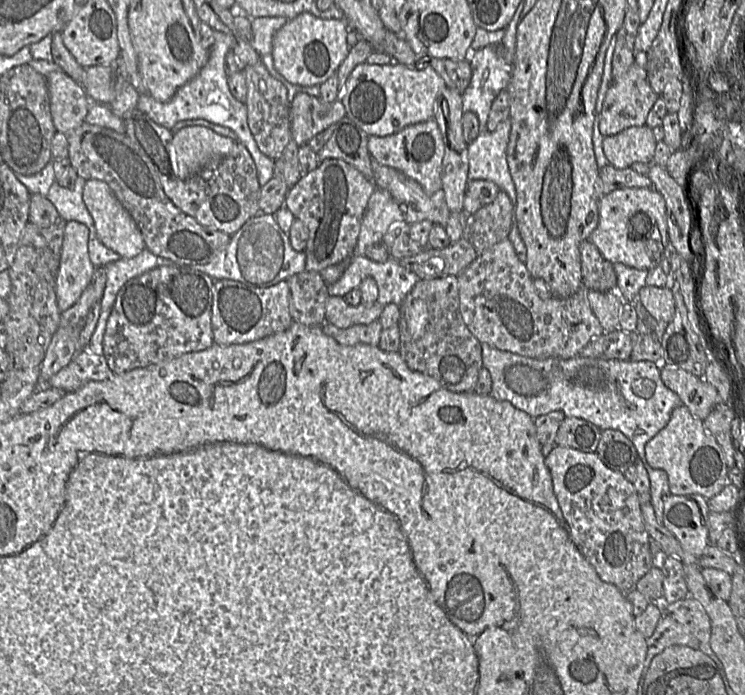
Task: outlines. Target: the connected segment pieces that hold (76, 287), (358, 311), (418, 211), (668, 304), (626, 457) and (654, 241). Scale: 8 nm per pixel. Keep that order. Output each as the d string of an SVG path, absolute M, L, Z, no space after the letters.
M76 221L67 222L56 278L56 299L61 313L76 303L95 272L96 267L89 258L88 239L87 226Z
M330 296L325 305L325 321L342 329L353 325L367 325L380 319L383 307L377 300L372 305L348 305L343 297Z
M371 158L377 188L387 190L404 214L406 224L429 220L435 225L446 225L450 210L442 189L428 195L421 185L401 171L384 166Z
M644 285L637 295L637 300L660 326L667 326L672 320L675 301L671 289Z
M619 430L602 431L596 454L605 466L624 473L638 459L638 454L631 440Z
M653 188L616 189L600 198L599 220L589 240L598 248L604 260L622 263L626 266L651 270L664 258L664 249L668 244L666 205L662 195Z

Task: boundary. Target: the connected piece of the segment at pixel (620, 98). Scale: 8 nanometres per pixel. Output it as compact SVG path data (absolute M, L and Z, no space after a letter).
M634 62L622 77L612 81L606 93L602 110L598 115L600 133L605 138L630 127L645 125L647 115L658 98L659 95L649 84L646 68Z

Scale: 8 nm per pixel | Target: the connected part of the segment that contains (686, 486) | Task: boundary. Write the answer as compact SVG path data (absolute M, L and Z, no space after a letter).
M684 405L673 409L666 426L647 442L645 458L651 468L663 470L667 474L669 492L673 495L699 494L709 499L718 494L728 483L728 466L722 449L704 428L702 420L694 417Z

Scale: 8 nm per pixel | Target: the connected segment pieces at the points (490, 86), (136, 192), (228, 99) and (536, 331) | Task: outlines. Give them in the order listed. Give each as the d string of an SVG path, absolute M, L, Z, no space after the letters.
M488 45L468 57L472 69L469 86L461 94L463 112L473 112L479 120L480 132L485 130L493 100L511 79L511 65L502 46Z
M83 123L65 134L68 141L68 160L78 177L102 180L130 213L143 236L146 248L156 256L182 265L208 263L223 251L231 238L218 229L201 225L194 217L185 214L165 194L158 177L147 163L149 144L129 138L111 128Z
M214 31L215 42L208 53L205 65L191 80L181 86L167 102L159 102L147 92L139 94L137 108L147 114L154 122L168 129L173 129L182 120L202 118L214 124L230 128L250 152L257 169L257 178L260 186L265 185L273 176L275 160L264 155L250 131L247 122L247 107L231 94L228 78L225 72L225 59L227 53L235 46L232 34Z
M508 238L484 251L457 276L457 279L460 314L469 331L481 344L485 343L499 350L532 359L569 359L577 356L591 340L605 333L587 299L589 290L582 287L567 298L551 296L542 300L535 291L534 278L525 263L518 258Z

